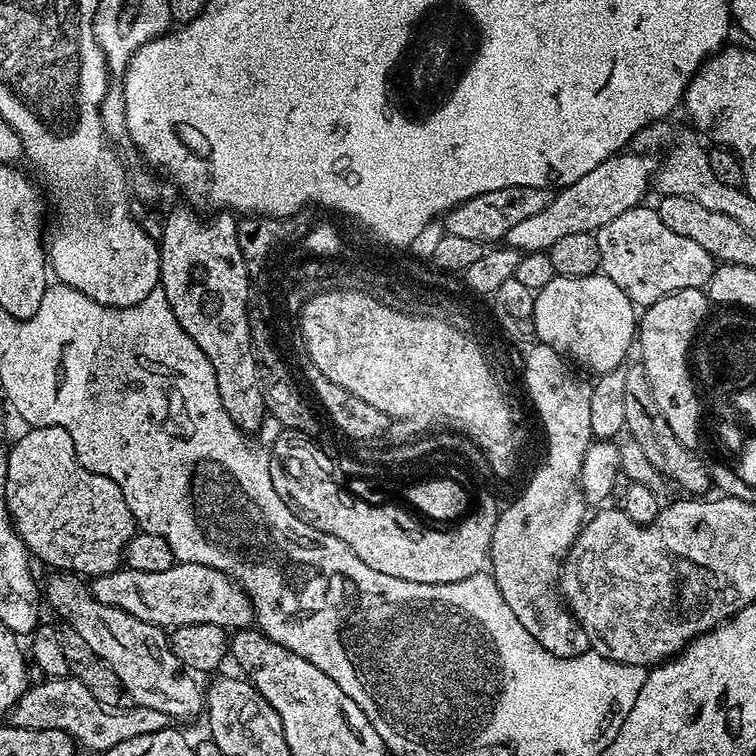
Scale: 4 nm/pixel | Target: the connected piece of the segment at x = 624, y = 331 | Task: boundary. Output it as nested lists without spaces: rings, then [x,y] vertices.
[[[556,275],[535,293],[535,298],[535,339],[539,343],[550,346],[569,361],[589,368],[592,374],[612,372],[629,359],[628,351],[631,348],[633,351],[638,336],[638,308],[608,276],[566,278]]]

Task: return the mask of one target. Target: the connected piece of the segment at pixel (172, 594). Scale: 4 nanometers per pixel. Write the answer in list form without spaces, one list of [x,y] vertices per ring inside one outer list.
[[[175,563],[162,574],[146,574],[127,566],[91,581],[92,596],[98,602],[126,610],[142,622],[175,630],[191,624],[213,624],[225,630],[243,630],[257,619],[252,598],[236,581],[210,566]]]

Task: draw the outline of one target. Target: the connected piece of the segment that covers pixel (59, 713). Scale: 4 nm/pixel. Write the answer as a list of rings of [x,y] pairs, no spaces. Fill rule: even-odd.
[[[71,678],[63,680],[45,679],[44,684],[33,683],[22,694],[22,698],[10,713],[13,728],[33,728],[34,730],[60,730],[72,737],[77,745],[85,744],[93,748],[96,754],[103,754],[108,748],[126,742],[126,738],[139,738],[141,734],[154,734],[169,727],[170,717],[162,710],[150,710],[146,706],[124,706],[108,708],[82,682]]]

